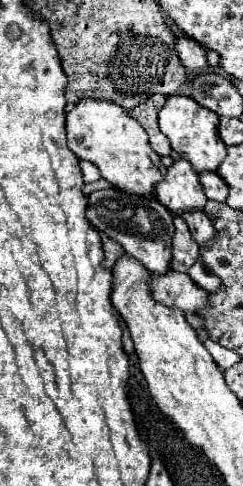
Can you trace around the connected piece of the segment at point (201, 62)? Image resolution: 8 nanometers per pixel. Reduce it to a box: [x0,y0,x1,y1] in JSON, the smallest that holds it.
[176,36,208,72]

